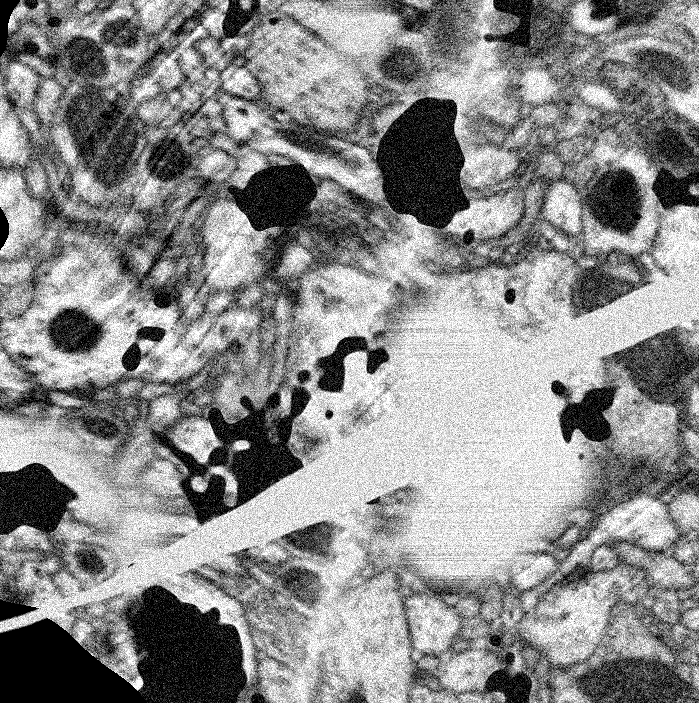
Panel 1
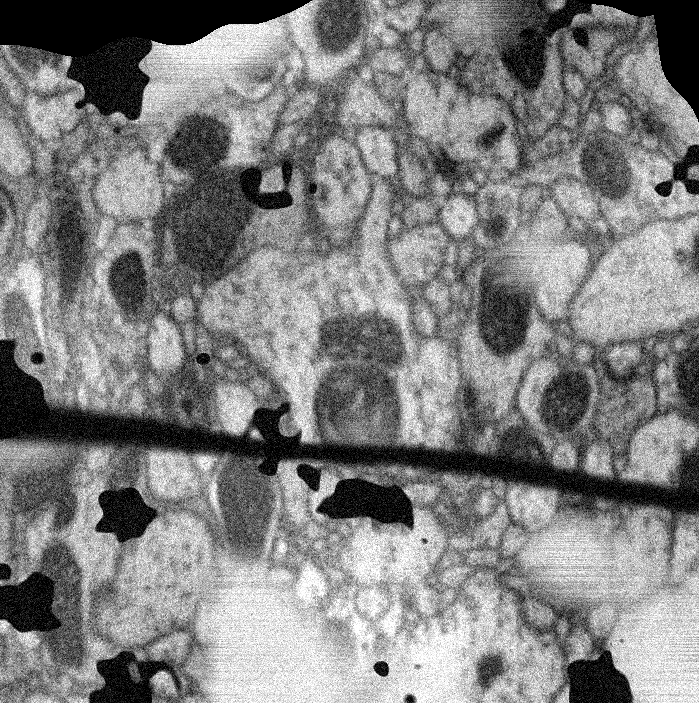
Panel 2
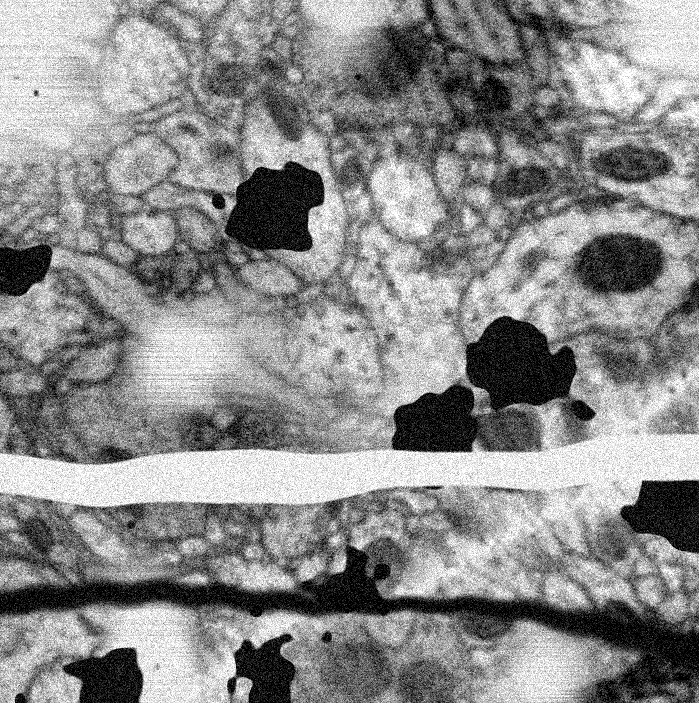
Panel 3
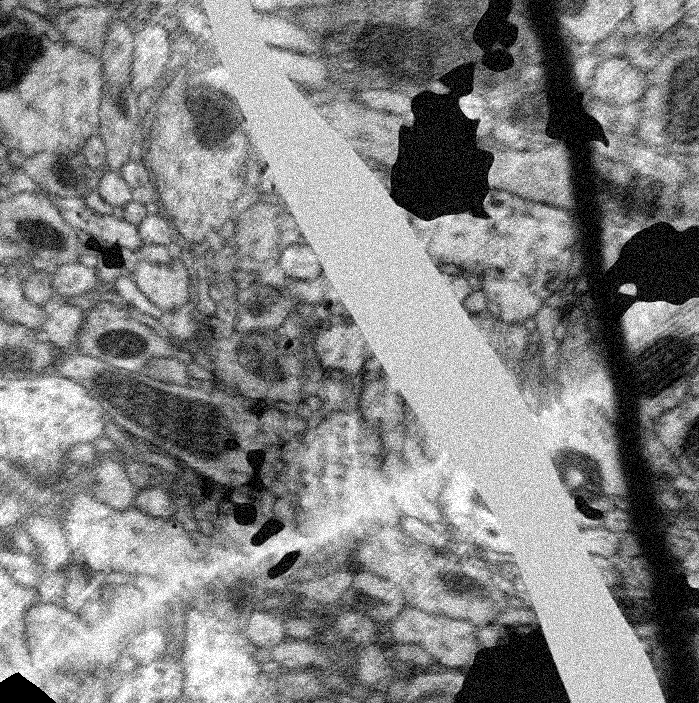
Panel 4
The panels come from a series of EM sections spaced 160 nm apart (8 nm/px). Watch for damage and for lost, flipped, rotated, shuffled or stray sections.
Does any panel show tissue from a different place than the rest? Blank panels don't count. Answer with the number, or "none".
none

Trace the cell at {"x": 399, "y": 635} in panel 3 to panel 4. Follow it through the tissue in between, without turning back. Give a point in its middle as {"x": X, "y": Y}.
{"x": 257, "y": 236}

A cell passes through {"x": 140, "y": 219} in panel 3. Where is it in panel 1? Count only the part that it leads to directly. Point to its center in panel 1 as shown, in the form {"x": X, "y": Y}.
{"x": 530, "y": 570}

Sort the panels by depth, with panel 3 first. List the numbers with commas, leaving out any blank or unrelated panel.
3, 1, 2, 4

